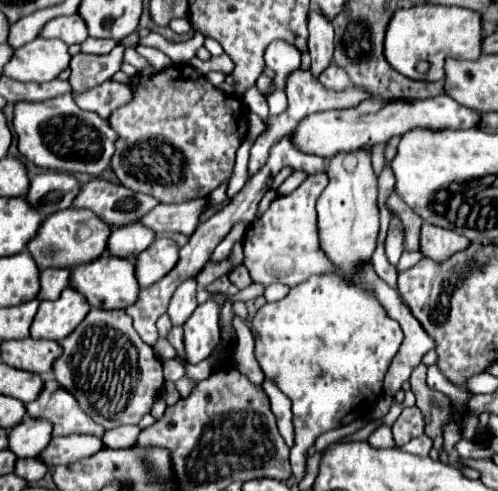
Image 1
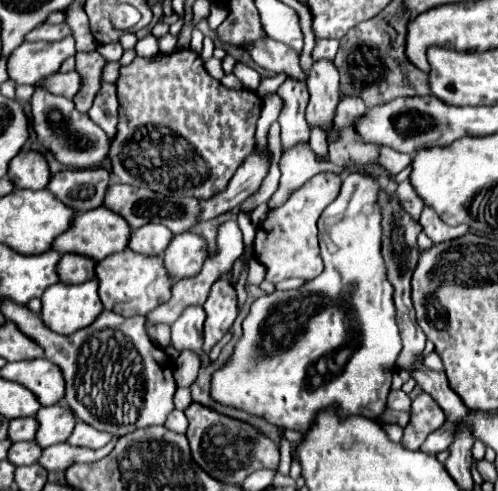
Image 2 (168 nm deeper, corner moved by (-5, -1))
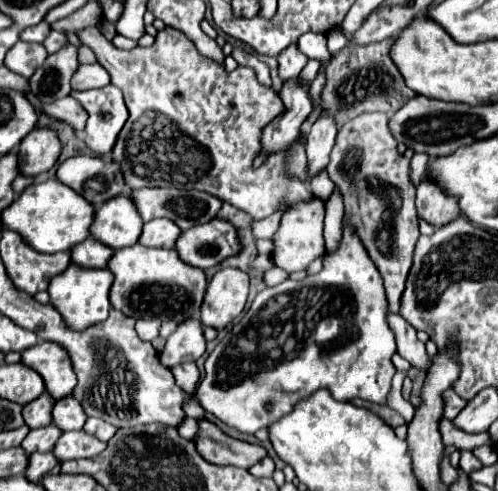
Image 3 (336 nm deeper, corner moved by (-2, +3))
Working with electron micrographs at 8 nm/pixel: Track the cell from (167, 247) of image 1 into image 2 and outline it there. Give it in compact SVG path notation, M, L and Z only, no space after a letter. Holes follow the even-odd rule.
M192 232L174 236L164 252L164 264L168 266L166 270L172 274L174 280L196 276L202 270L206 258L208 258L206 240Z

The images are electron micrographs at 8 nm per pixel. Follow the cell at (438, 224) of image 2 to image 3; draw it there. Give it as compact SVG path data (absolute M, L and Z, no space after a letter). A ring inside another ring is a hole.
M427 180L417 186L417 212L419 212L419 218L427 220L429 224L437 228L461 216L457 202L445 196L435 184Z

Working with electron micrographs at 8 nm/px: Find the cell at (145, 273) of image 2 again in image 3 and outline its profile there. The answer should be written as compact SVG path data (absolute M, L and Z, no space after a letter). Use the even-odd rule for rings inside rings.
M133 244L115 250L107 268L113 274L109 300L115 310L121 310L131 318L173 318L177 322L199 316L199 308L207 286L205 274L203 270L181 262L175 250Z

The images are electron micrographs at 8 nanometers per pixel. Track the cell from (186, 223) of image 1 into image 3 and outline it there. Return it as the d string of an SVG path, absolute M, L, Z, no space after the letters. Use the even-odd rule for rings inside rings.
M299 80L285 82L279 96L283 100L283 112L265 126L261 134L261 152L255 156L253 166L261 166L269 154L293 144L293 140L299 136L301 124L313 110L307 86L303 86Z

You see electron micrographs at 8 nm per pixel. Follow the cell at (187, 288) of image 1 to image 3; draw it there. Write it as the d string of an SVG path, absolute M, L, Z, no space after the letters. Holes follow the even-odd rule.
M199 318L183 320L177 330L167 338L167 344L161 352L161 362L167 368L173 364L197 360L205 352L205 336Z

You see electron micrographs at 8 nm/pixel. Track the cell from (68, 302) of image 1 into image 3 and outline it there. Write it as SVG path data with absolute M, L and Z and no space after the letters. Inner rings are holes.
M69 266L65 272L57 274L49 282L49 298L51 306L61 314L63 322L73 330L83 330L91 324L103 322L109 316L109 288L113 282L113 274L105 270L87 270L79 266Z

